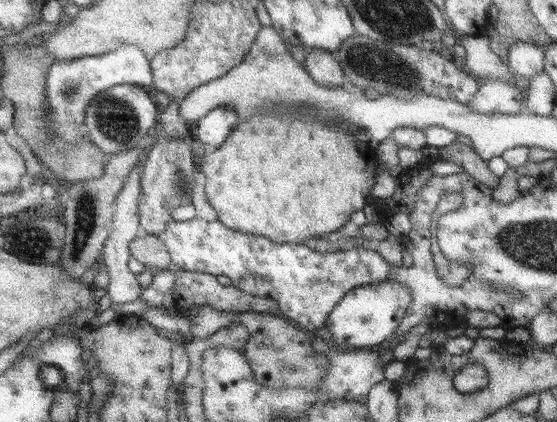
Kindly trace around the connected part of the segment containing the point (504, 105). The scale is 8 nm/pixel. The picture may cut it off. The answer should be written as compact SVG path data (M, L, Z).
M489 79L478 86L466 104L478 113L514 114L520 112L526 97L525 87Z

